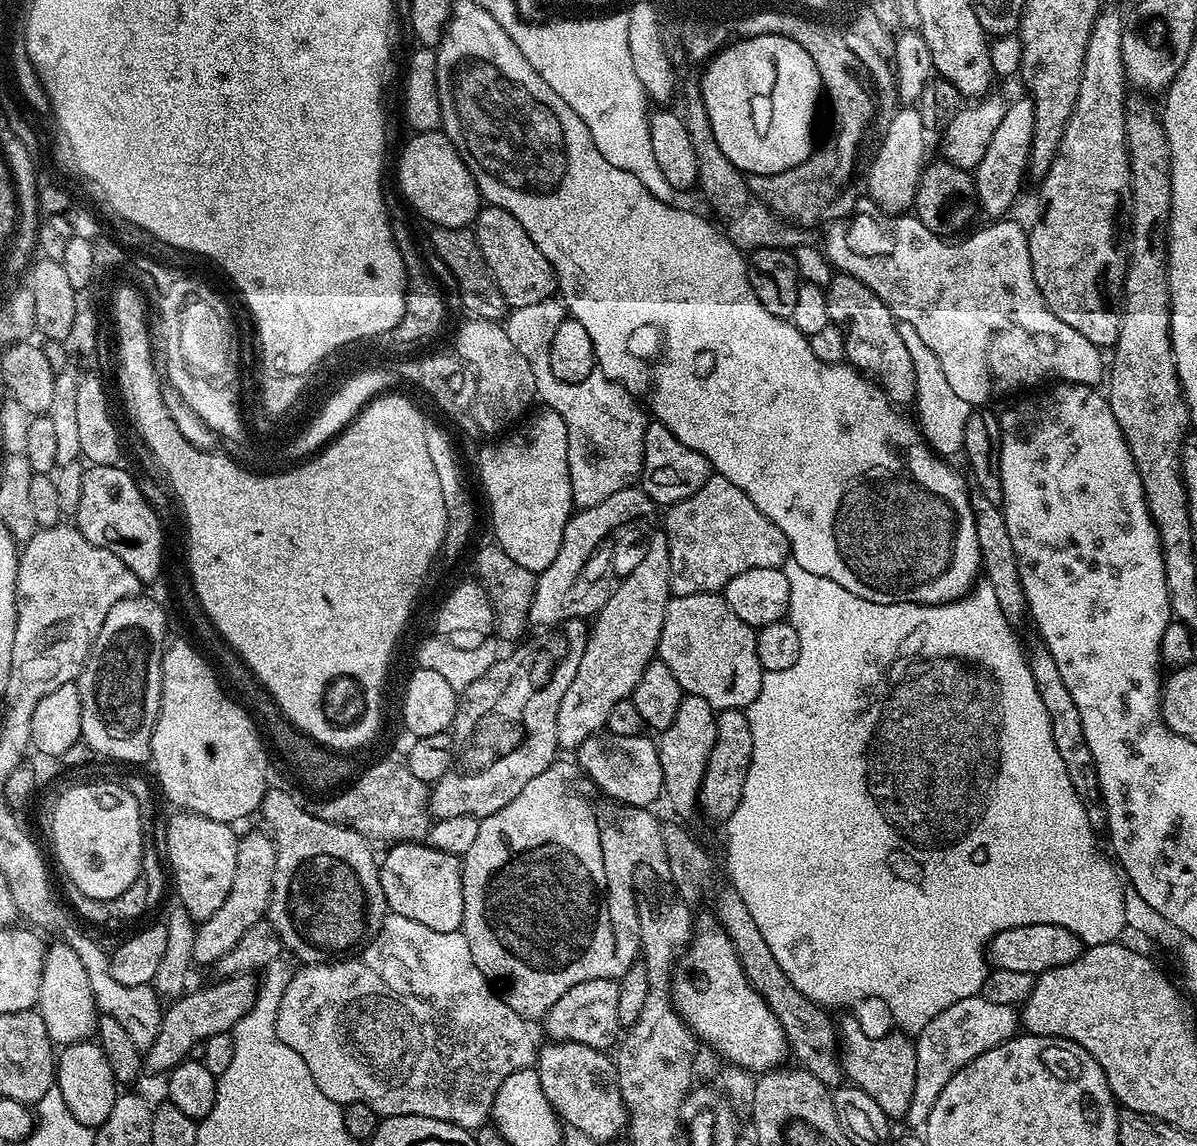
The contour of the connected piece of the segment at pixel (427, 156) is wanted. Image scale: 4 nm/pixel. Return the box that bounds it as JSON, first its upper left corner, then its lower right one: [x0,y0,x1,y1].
[400,131,482,228]

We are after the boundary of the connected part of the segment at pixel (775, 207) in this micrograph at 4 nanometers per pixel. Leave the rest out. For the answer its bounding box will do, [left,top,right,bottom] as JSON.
[748,120,866,226]

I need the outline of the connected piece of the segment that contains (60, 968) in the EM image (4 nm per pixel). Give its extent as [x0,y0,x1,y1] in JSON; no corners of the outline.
[36,943,98,1045]

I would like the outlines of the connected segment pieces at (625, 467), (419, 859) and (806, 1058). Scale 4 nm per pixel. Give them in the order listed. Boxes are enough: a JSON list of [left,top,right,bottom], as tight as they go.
[[503,298,650,510],[379,842,464,931],[712,886,842,1086]]

